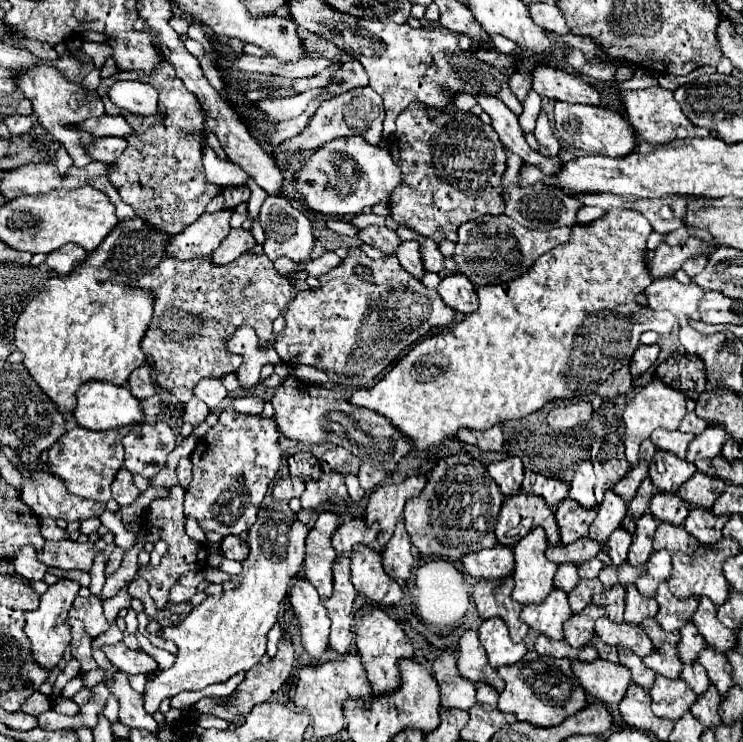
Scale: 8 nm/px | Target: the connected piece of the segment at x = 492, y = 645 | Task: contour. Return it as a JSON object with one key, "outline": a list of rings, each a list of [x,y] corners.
{"outline":[[[497,616],[489,618],[489,620],[485,620],[481,624],[479,640],[481,640],[481,644],[483,644],[483,648],[485,648],[487,656],[489,656],[489,664],[493,668],[515,664],[527,654],[525,642],[515,644],[509,638],[505,622],[501,618],[497,618]]]}

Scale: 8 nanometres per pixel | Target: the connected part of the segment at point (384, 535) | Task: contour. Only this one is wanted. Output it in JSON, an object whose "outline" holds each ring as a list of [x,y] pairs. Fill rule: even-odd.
{"outline":[[[409,476],[399,484],[383,484],[379,488],[375,488],[369,496],[369,504],[365,510],[365,520],[367,524],[379,522],[379,544],[381,548],[385,548],[389,536],[393,536],[395,524],[401,520],[403,516],[403,506],[407,498],[419,496],[419,492],[423,490],[427,478],[425,476]]]}

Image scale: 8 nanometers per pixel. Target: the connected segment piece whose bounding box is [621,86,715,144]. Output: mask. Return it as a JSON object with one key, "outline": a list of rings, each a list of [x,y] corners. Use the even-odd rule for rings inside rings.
{"outline":[[[651,86],[645,90],[623,90],[621,92],[621,102],[627,114],[627,120],[635,126],[635,130],[639,132],[639,136],[645,142],[651,144],[669,144],[677,138],[705,138],[705,136],[715,136],[713,132],[709,132],[709,128],[697,128],[695,124],[691,124],[691,120],[681,112],[679,104],[673,98],[671,90],[665,90],[661,86]]]}

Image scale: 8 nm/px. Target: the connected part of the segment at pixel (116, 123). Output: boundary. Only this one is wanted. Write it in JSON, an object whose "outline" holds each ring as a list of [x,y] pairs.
{"outline":[[[103,114],[97,118],[89,118],[85,124],[81,124],[81,128],[93,132],[97,137],[124,137],[133,134],[131,124],[121,114]]]}

